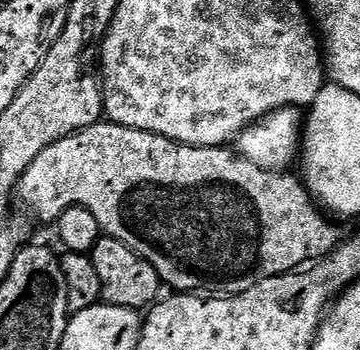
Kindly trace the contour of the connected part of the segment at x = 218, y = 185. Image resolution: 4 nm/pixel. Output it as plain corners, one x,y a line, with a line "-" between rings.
101,122
90,126
81,132
70,134
42,150
38,158
28,167
26,174
23,175
18,189
18,200
30,208
41,220
48,226
55,225
57,218
66,210
73,206
82,206
98,218
98,226
101,233
106,236
118,238
118,242
126,242
130,250
134,250
154,270
158,270
161,281
168,284
169,289
175,290
180,294
235,294
250,290
258,282
262,282
271,276
284,276
288,272
295,272
311,265
313,262
322,260
329,256
336,249
336,245
341,243
340,228
336,224
331,224
327,220
329,217
318,207
315,200
312,199
311,192
308,191
303,179
299,175
288,176
287,171
268,172
262,166
247,160
245,156
237,154
227,147
219,148
193,148
190,144
177,144
174,140
167,140
164,136
159,136
146,130
134,130
126,126
118,126
111,122

